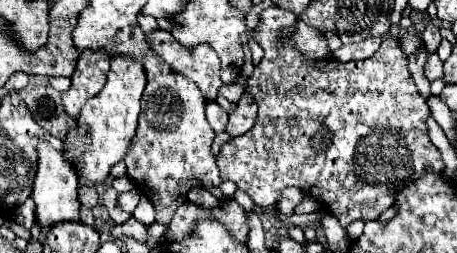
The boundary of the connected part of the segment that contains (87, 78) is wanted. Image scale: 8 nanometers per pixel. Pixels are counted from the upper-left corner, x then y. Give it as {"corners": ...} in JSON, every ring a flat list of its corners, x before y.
{"corners":[[80,54,76,70,72,74,72,86,62,94,64,108,72,120,78,118,86,100,94,98,106,84,110,58,106,54]]}

